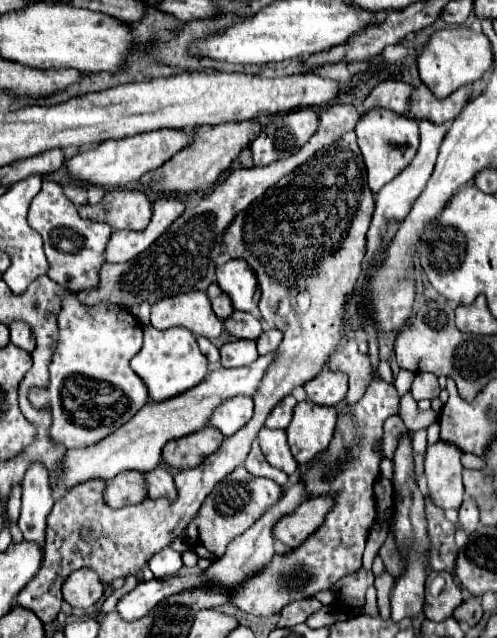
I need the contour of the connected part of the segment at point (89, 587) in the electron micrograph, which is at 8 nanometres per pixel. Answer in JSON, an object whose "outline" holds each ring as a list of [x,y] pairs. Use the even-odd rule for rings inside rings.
{"outline":[[[84,567],[74,571],[62,587],[64,593],[64,601],[70,603],[72,607],[82,607],[88,609],[92,607],[102,595],[104,595],[104,583],[100,581],[100,577],[96,575],[96,571]]]}

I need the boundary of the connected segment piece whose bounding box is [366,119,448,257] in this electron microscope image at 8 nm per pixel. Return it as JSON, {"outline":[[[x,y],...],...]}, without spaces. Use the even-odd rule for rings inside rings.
{"outline":[[[420,119],[420,147],[418,147],[414,159],[398,173],[398,177],[394,177],[390,183],[386,183],[382,187],[382,191],[376,193],[376,209],[374,209],[372,225],[370,225],[370,231],[368,231],[368,251],[366,251],[366,257],[368,255],[374,255],[374,251],[378,251],[380,241],[382,241],[382,233],[386,231],[386,223],[390,219],[402,221],[410,213],[412,203],[424,191],[424,187],[426,187],[426,183],[430,179],[430,171],[434,171],[434,159],[438,157],[438,147],[440,147],[446,131],[448,131],[448,125],[446,123],[434,125],[428,119]]]}

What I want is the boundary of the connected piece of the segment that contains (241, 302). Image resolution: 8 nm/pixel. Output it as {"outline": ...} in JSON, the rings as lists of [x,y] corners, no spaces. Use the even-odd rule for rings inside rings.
{"outline":[[[230,259],[216,267],[216,283],[230,297],[236,311],[254,311],[258,305],[258,283],[254,271],[242,259]]]}

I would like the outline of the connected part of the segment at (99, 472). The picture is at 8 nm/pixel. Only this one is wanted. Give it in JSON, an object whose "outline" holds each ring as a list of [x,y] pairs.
{"outline":[[[274,353],[258,357],[252,365],[242,369],[216,369],[212,371],[202,383],[198,383],[194,389],[182,393],[176,399],[166,399],[166,403],[146,403],[128,423],[124,423],[120,429],[104,437],[102,441],[80,447],[80,449],[68,449],[62,457],[62,475],[58,477],[58,483],[62,481],[64,489],[72,489],[74,485],[80,485],[90,479],[112,479],[118,475],[118,471],[150,471],[160,463],[162,447],[178,437],[190,435],[194,431],[200,431],[208,425],[210,411],[218,407],[218,403],[234,397],[234,395],[246,395],[252,397],[258,389],[258,383],[262,381],[262,375],[266,373],[266,367],[274,361]]]}

